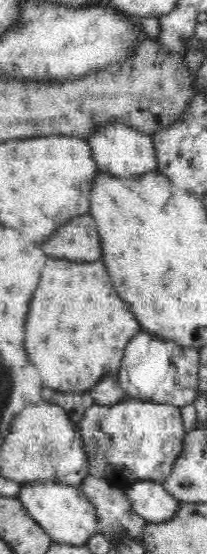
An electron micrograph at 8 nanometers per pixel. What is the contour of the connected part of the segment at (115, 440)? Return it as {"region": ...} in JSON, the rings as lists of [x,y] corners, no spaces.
{"region":[[[124,398],[113,405],[94,403],[76,423],[88,454],[89,474],[105,479],[111,485],[126,489],[139,481],[164,483],[182,452],[185,442],[181,407]]]}

